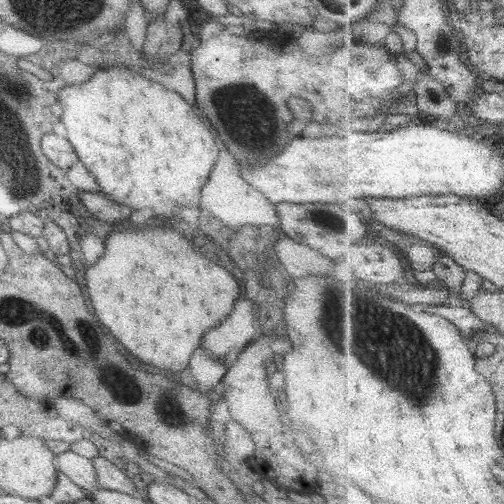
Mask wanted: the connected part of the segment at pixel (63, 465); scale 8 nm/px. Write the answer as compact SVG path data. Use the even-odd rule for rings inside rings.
M64 451L54 456L57 470L69 477L69 480L89 493L98 488L96 470L90 459L71 451Z

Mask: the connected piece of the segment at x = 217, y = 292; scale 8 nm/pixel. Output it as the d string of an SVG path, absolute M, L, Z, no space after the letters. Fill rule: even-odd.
M143 222L141 232L112 232L104 239L103 256L95 264L86 267L84 278L89 288L89 302L97 314L99 322L115 336L115 340L139 362L167 370L175 374L188 366L193 350L203 342L207 328L215 328L234 309L234 301L239 296L239 286L225 271L223 263L213 264L195 252L195 246L185 242L181 234L167 230L157 230L157 226Z

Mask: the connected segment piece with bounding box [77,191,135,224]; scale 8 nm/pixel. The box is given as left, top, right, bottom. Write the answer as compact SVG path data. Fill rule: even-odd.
M79 191L77 196L87 212L101 223L111 224L120 221L121 218L135 215L128 206L121 206L105 198L99 191Z

